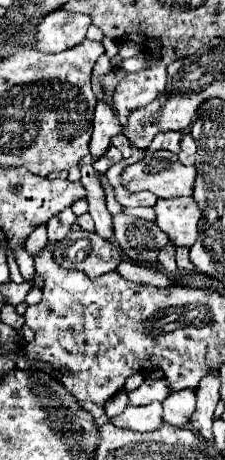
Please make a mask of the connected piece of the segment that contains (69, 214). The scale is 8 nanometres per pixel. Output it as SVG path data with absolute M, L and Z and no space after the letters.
M70 207L65 208L60 214L51 218L47 226L47 238L50 244L58 244L66 238L72 225L76 223L77 216Z

